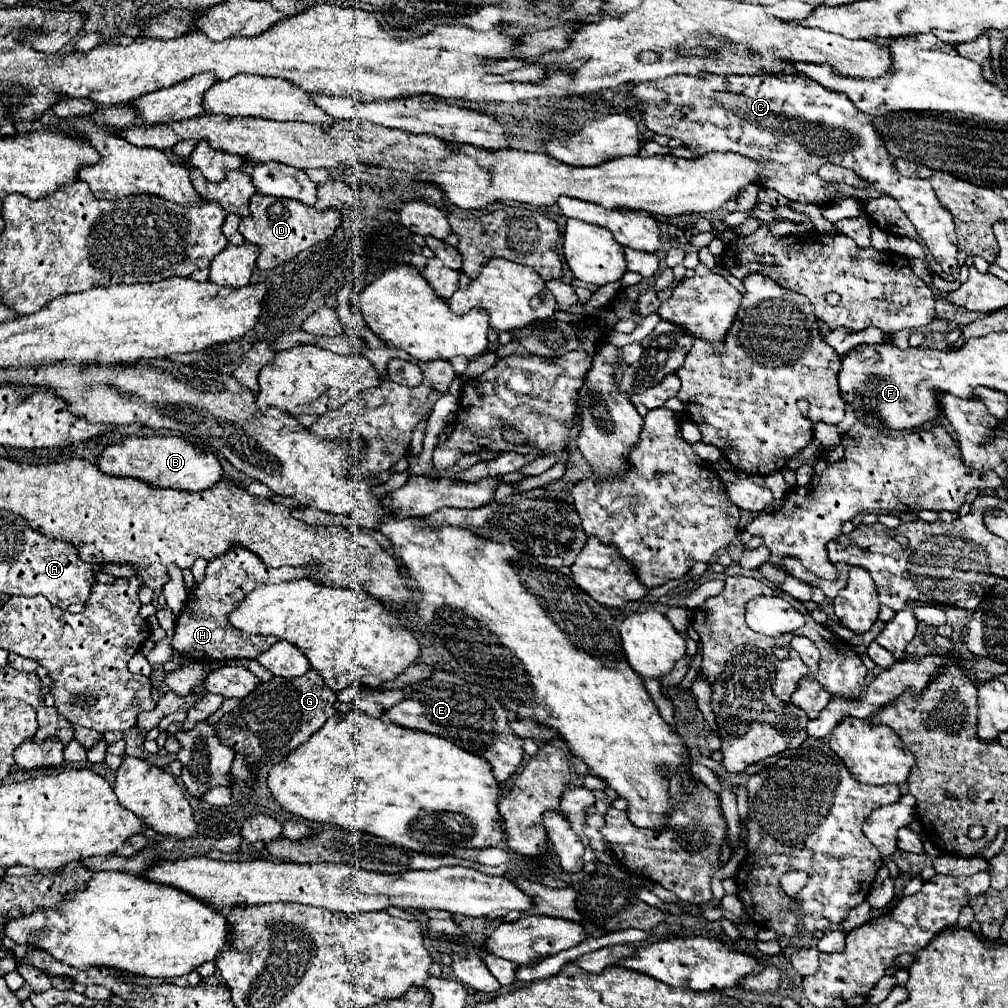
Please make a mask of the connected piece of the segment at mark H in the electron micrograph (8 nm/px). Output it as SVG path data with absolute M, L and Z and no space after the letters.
M233 546L227 552L219 554L217 558L209 560L205 568L205 578L203 582L195 584L191 588L189 600L179 614L175 622L175 634L171 646L177 652L187 652L191 660L227 660L227 658L249 658L255 660L259 654L267 652L277 638L275 636L259 636L259 634L249 634L243 630L237 630L229 622L229 612L233 612L245 596L255 590L257 586L263 584L279 584L279 582L291 582L297 578L311 578L315 576L319 566L281 566L281 568L269 568L257 554L243 546Z

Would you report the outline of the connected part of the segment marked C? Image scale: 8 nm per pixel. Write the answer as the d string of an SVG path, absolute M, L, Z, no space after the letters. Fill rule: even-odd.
M699 72L697 76L667 76L663 80L645 82L635 86L635 98L643 112L643 122L649 130L657 134L665 134L669 138L679 138L693 154L701 156L713 150L719 152L739 152L759 162L771 162L769 182L761 184L763 188L773 188L789 200L811 202L811 204L827 204L837 196L853 196L861 200L877 198L879 194L893 196L901 210L911 218L917 234L927 242L925 246L931 250L935 260L941 264L943 272L951 274L957 268L957 236L955 222L951 212L939 202L931 184L927 180L903 178L893 168L893 156L887 152L883 140L871 124L871 116L865 116L861 110L851 106L849 98L843 94L835 94L823 88L819 82L805 76L791 74L757 74L757 76L717 76L709 72ZM837 162L845 168L855 170L863 180L871 182L871 188L857 190L847 184L825 182L817 170L827 164Z

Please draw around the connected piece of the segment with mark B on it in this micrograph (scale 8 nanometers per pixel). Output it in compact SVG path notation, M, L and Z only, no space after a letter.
M129 436L125 440L121 440L121 444L111 444L103 450L103 454L99 456L99 468L103 468L105 474L135 476L135 478L147 480L147 482L163 486L163 488L179 488L179 490L195 490L195 492L213 488L223 478L223 468L219 464L219 460L215 458L215 454L203 452L201 448L189 444L187 440L183 440L179 436L143 436L143 438Z

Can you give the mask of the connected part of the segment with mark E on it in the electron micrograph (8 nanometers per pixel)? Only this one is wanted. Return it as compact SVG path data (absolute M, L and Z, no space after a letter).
M433 670L433 674L421 680L415 688L415 696L391 706L383 716L405 728L443 736L457 746L483 756L493 766L493 774L499 784L509 780L521 766L523 740L509 728L507 710L485 688L469 684L451 672Z

